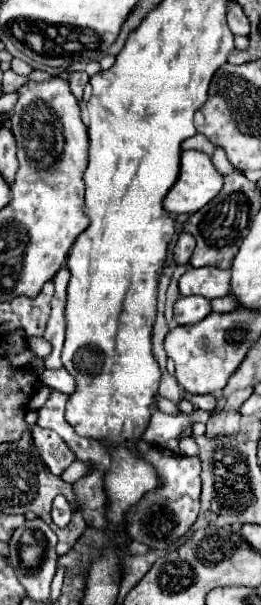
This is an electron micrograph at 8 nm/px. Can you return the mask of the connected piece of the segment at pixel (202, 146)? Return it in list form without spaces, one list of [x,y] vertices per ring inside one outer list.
[[[194,135],[194,137],[190,137],[190,139],[186,139],[184,143],[182,143],[182,149],[186,151],[186,149],[196,149],[196,151],[204,151],[206,155],[212,155],[212,151],[214,151],[214,145],[204,137],[204,135]]]

